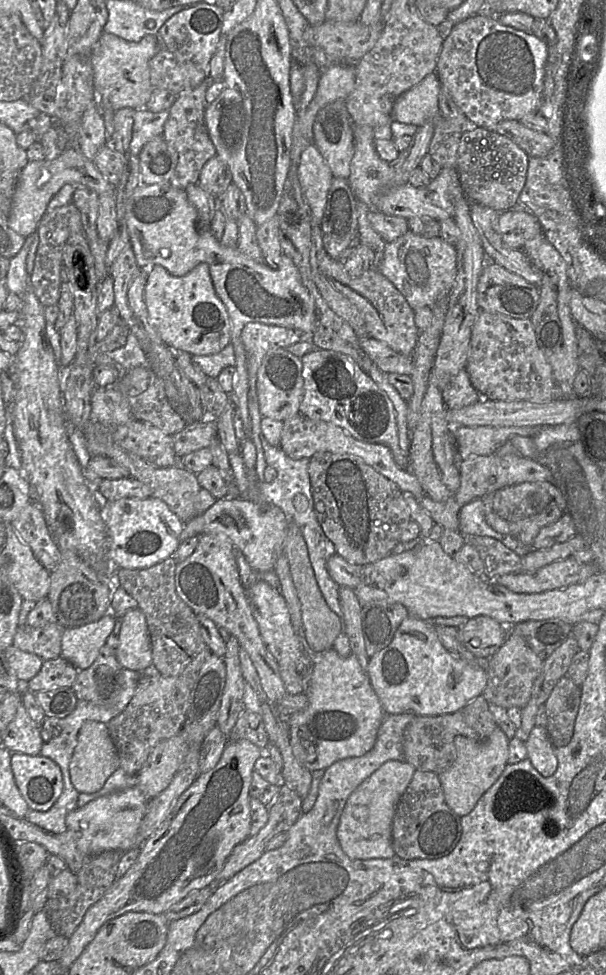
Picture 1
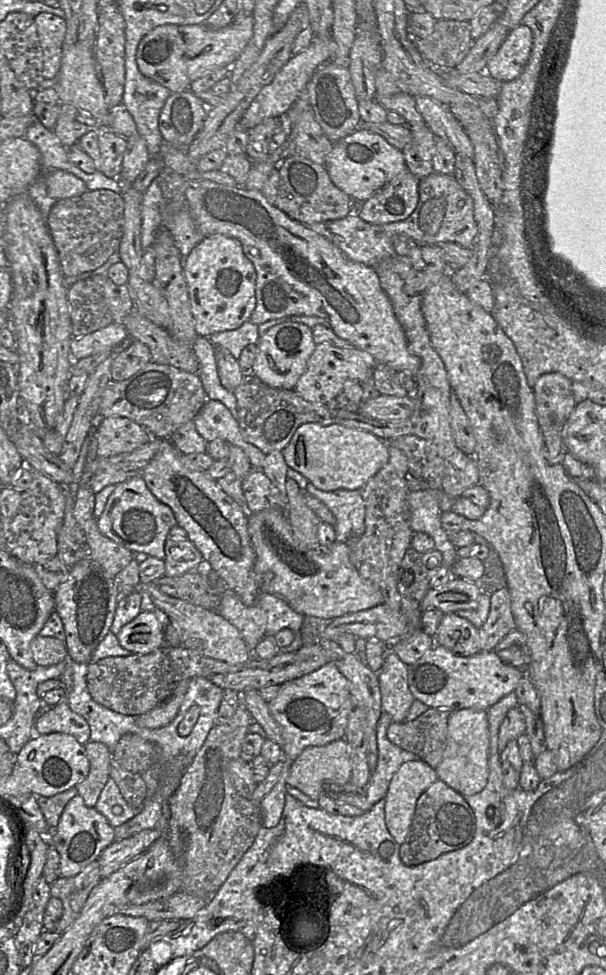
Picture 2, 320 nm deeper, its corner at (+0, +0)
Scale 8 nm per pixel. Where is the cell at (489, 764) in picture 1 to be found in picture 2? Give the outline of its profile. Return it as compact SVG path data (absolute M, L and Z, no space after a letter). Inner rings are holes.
M459 709L450 711L446 746L436 767L438 779L462 796L470 796L483 790L489 777L489 724L487 710Z

